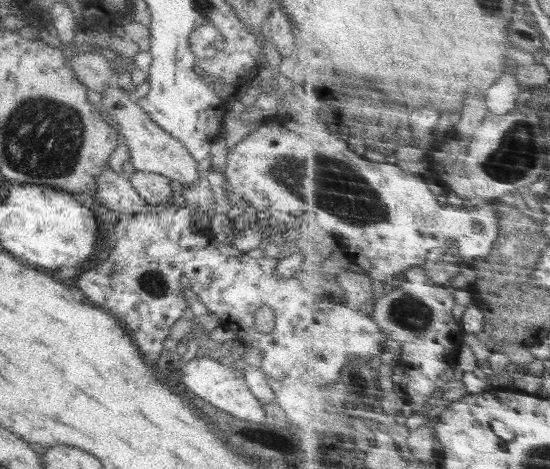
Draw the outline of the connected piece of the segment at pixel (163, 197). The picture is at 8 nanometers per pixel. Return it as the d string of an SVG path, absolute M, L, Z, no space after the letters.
M135 171L130 177L131 186L137 190L146 203L154 206L166 206L169 199L175 198L169 177L160 173Z

